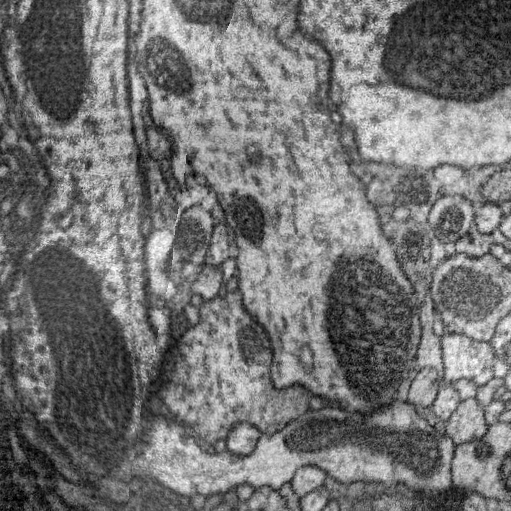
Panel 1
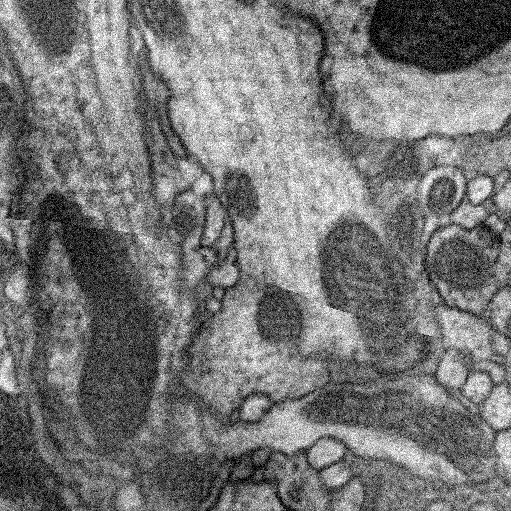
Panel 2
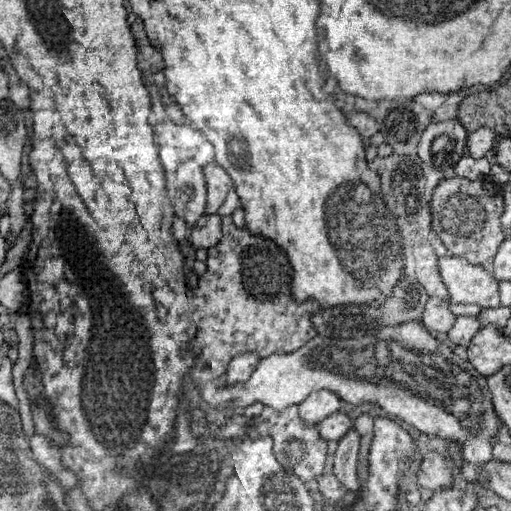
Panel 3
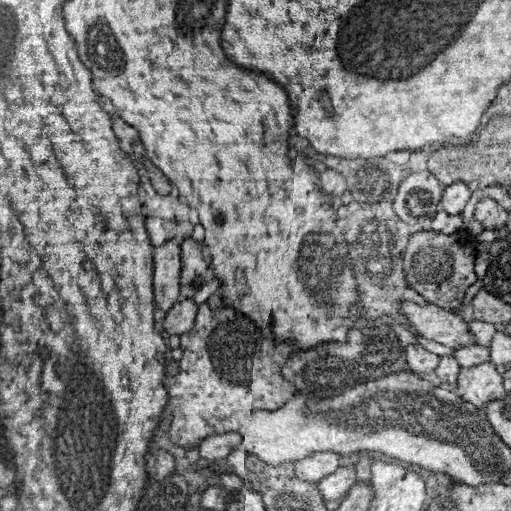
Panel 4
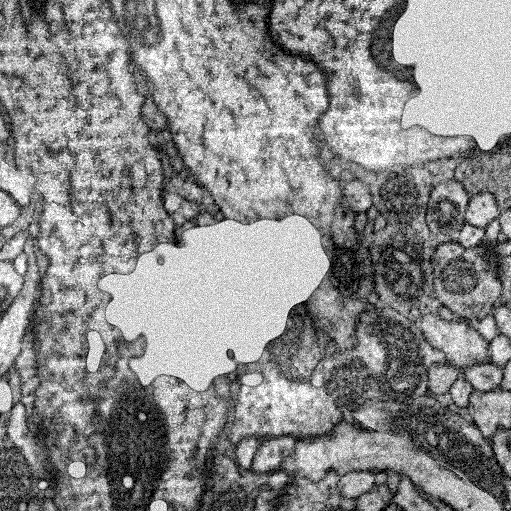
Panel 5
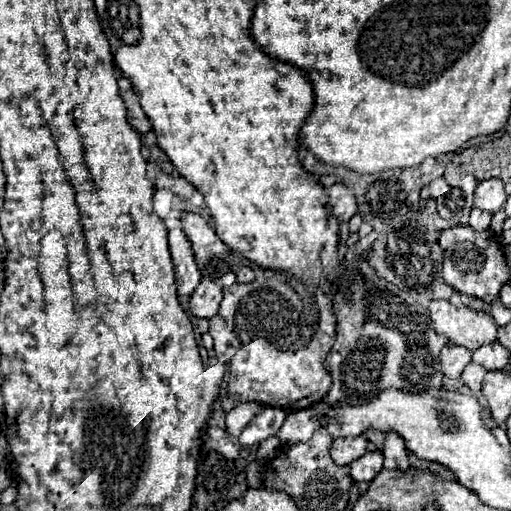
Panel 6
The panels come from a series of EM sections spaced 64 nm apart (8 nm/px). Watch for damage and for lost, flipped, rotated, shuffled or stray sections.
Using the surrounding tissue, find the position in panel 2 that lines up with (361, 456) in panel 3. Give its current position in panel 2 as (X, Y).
(367, 504)

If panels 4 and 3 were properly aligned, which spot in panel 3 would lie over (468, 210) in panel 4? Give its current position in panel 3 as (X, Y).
(490, 157)

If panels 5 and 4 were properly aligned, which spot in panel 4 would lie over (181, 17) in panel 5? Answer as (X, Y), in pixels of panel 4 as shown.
(133, 35)

